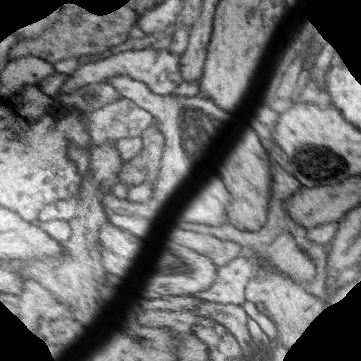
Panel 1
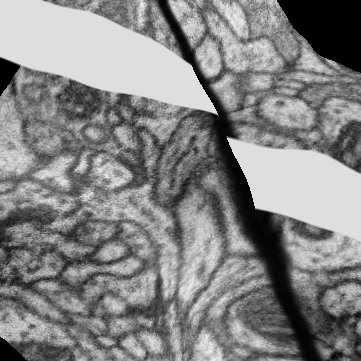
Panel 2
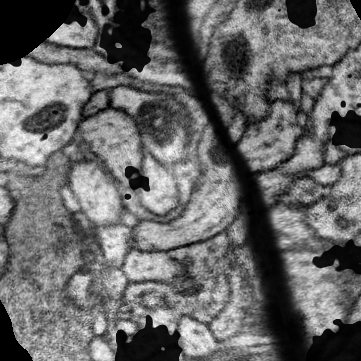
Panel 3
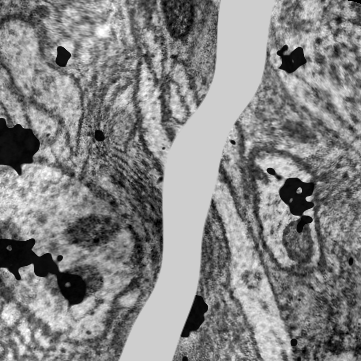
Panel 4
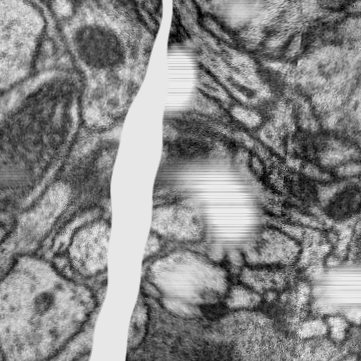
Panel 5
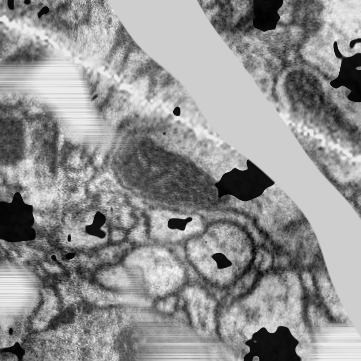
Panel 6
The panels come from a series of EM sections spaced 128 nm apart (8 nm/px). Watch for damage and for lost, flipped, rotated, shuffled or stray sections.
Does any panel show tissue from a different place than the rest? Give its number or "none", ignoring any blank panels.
4

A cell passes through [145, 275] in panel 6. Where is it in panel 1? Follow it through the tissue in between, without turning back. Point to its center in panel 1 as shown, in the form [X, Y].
[314, 208]

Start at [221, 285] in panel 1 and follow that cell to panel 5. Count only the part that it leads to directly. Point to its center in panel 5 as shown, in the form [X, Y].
[270, 248]

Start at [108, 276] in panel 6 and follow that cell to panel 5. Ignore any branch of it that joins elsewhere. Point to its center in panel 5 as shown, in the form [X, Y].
[243, 296]

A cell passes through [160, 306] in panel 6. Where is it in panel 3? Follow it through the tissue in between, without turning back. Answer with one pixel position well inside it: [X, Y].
[70, 203]

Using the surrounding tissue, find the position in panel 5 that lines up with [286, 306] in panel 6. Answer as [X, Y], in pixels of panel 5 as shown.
[24, 293]

